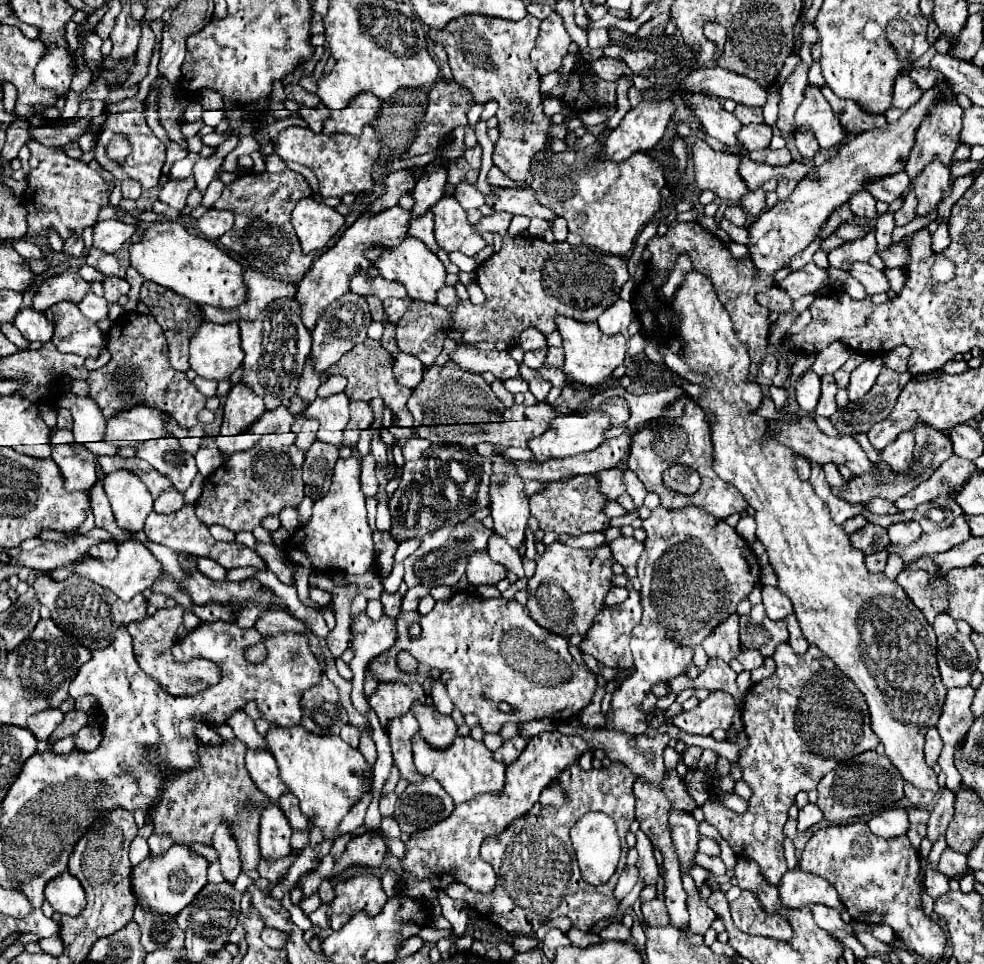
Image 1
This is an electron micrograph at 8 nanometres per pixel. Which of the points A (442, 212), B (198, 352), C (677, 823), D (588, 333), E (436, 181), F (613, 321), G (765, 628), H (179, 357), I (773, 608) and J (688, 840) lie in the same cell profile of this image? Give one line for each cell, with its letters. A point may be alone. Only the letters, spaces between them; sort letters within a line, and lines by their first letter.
A
B
C J
D
E
F
G
H
I

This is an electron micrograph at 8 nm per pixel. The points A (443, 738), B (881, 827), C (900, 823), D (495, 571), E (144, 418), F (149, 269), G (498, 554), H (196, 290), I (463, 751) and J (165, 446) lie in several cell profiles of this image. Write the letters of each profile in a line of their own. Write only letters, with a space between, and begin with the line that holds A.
A
B C
D
E
F H
G
I
J

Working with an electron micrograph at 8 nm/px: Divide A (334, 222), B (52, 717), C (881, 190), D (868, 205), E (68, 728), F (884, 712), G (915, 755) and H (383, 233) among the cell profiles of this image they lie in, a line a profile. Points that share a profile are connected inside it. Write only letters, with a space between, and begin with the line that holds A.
A
B
C
D
E
F G
H

